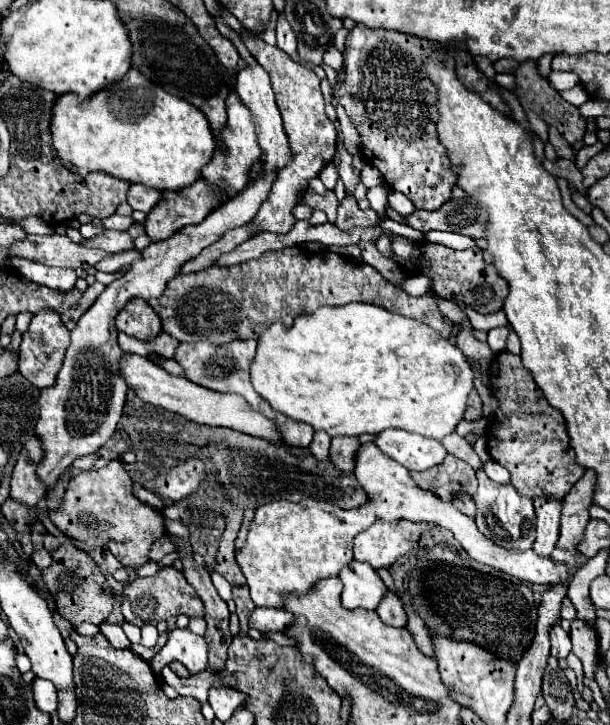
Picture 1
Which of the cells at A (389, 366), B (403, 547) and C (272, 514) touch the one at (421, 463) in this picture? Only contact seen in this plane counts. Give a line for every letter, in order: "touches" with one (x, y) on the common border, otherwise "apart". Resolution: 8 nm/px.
A: touches (408, 432)
B: apart
C: touches (390, 458)

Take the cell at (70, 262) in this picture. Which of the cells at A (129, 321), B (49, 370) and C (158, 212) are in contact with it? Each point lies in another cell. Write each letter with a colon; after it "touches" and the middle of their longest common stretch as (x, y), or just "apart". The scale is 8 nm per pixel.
A: apart
B: apart
C: apart

